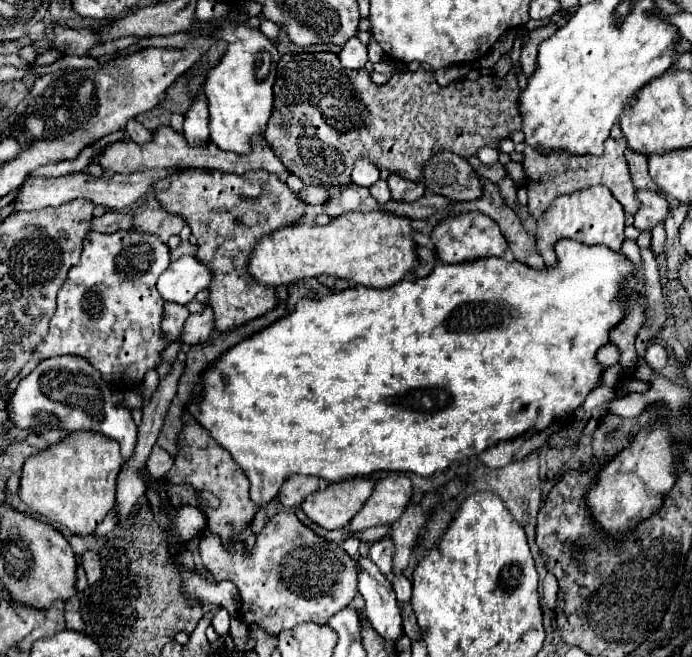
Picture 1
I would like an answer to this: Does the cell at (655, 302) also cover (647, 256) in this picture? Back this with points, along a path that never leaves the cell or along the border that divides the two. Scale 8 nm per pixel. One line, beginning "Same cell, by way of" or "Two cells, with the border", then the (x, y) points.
Same cell, by way of (652, 279)

